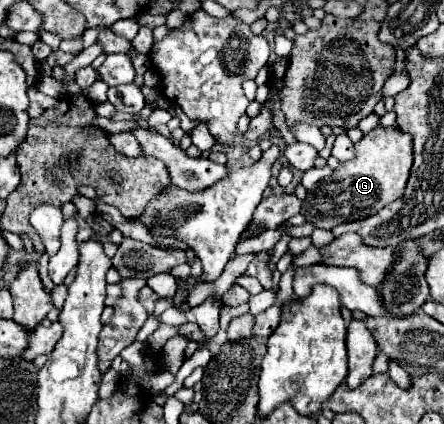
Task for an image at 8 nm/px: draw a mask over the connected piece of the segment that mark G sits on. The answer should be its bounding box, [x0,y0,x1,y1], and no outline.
[302,126,414,230]

